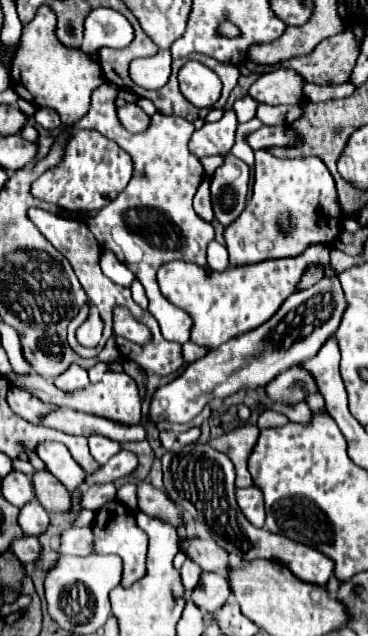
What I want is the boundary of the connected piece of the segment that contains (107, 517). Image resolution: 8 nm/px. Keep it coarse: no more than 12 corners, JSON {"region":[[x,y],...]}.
{"region":[[116,499],[96,511],[94,553],[124,561],[122,587],[144,577],[148,535]]}

